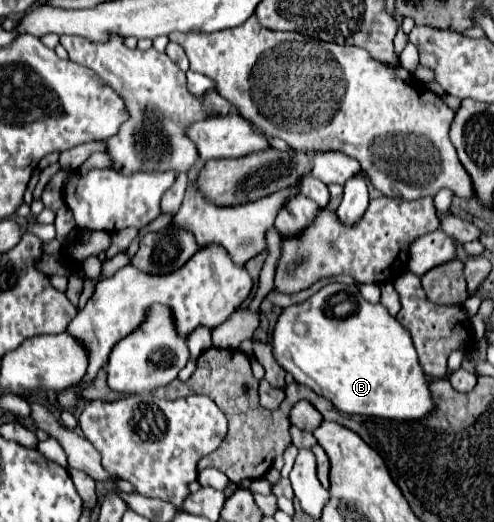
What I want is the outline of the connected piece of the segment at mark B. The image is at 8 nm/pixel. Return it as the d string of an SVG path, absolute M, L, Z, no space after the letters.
M328 283L304 303L282 309L274 325L270 345L278 365L290 373L294 381L326 397L342 413L410 421L420 419L434 409L428 379L418 365L418 355L410 333L396 321L396 317L388 313L384 305L368 303L354 285Z

